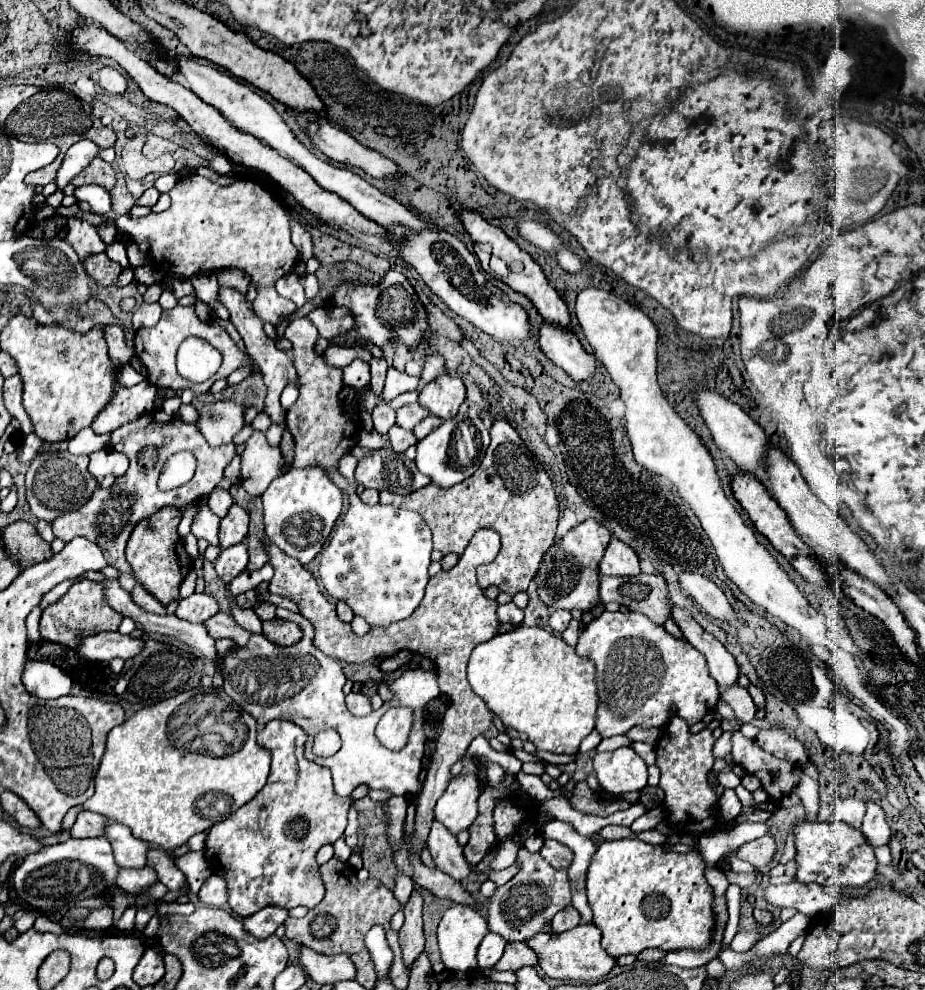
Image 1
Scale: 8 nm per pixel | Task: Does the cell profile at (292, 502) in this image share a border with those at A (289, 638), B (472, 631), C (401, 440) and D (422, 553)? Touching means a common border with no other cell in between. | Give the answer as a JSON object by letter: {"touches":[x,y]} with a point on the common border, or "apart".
{"A":"apart","B":{"touches":[285,553]},"C":"apart","D":{"touches":[333,480]}}

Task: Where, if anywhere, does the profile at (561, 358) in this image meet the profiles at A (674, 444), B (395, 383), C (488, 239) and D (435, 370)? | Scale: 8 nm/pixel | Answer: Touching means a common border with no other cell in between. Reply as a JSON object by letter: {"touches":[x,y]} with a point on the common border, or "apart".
{"A":{"touches":[594,357]},"B":"apart","C":{"touches":[557,324]},"D":"apart"}

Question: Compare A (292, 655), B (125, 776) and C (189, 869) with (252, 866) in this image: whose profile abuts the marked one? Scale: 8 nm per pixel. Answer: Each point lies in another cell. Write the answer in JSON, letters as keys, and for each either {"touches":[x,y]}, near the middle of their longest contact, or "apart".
{"A":{"touches":[304,754]},"B":{"touches":[260,788]},"C":{"touches":[206,862]}}

